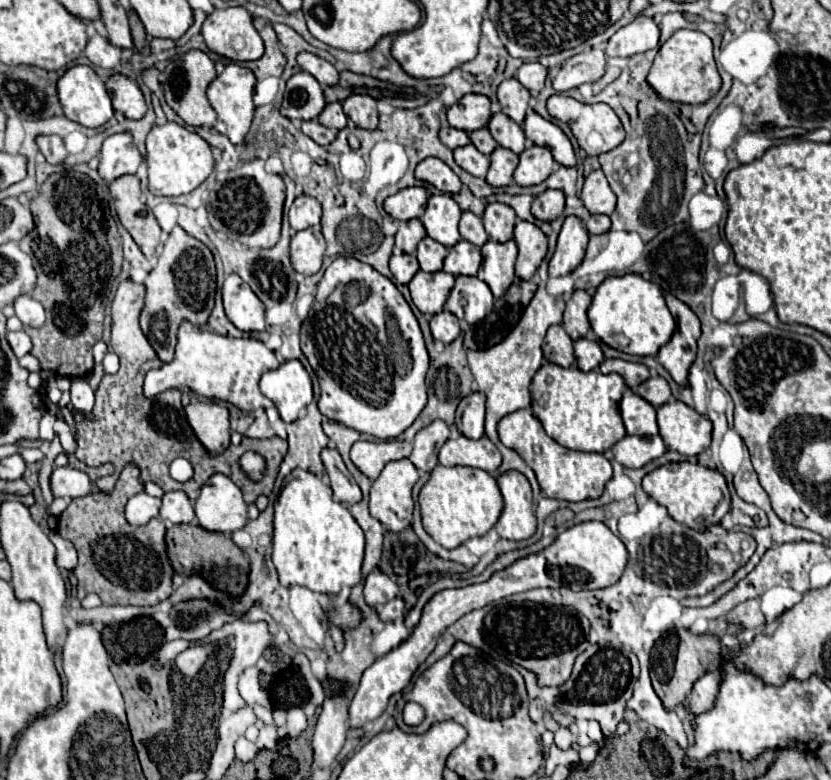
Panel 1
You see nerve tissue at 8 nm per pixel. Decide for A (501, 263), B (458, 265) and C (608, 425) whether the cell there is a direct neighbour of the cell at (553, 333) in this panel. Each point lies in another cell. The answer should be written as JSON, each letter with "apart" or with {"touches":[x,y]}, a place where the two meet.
{"A":"apart","B":"apart","C":{"touches":[559,365]}}

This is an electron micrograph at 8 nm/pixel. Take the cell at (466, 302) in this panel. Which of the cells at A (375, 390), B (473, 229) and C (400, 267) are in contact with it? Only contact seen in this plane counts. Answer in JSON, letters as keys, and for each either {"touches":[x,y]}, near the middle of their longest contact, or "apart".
{"A":"apart","B":"apart","C":"apart"}

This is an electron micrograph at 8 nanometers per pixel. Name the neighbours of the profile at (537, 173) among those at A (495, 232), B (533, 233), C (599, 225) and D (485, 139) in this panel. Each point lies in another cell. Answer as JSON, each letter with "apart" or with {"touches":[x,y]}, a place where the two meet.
{"A":"apart","B":"apart","C":"apart","D":"apart"}

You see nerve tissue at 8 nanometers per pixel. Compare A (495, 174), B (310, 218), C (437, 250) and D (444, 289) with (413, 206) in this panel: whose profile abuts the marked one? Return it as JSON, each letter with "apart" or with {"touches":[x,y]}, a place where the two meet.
{"A":"apart","B":"apart","C":"apart","D":"apart"}

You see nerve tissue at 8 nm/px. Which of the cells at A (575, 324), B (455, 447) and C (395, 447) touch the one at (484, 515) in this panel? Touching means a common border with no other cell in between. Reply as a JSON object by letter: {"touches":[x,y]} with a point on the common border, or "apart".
{"A":"apart","B":{"touches":[467,466]},"C":"apart"}

